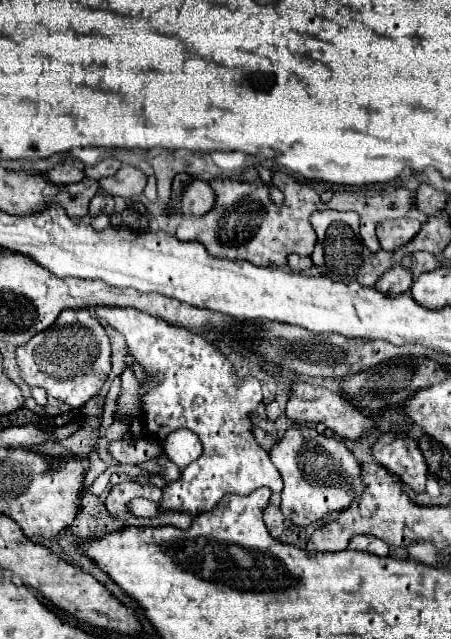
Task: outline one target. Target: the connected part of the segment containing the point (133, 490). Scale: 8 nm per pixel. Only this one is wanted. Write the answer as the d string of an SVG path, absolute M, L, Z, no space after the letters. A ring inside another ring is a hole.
M127 480L127 482L115 484L115 486L109 490L105 506L107 506L109 514L123 524L123 514L129 512L129 510L127 510L127 502L133 500L133 498L137 498L137 496L149 498L149 500L155 500L155 502L157 502L157 500L161 498L161 490L155 488L153 484L145 484L145 486L143 486L143 484L137 484L137 482Z

